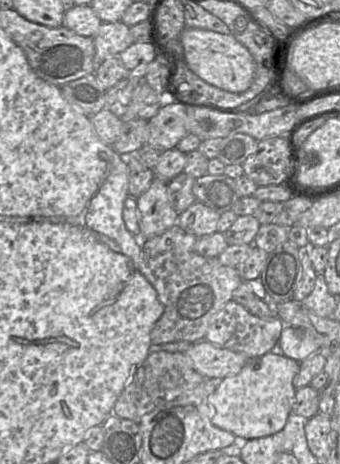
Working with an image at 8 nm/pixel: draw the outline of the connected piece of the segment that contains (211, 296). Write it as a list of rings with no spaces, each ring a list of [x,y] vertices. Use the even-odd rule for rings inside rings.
[[[175,224],[160,235],[141,240],[139,271],[155,288],[158,299],[164,306],[161,317],[156,321],[150,333],[153,344],[178,341],[195,343],[204,340],[211,318],[232,300],[234,290],[243,281],[235,267],[221,264],[216,257],[204,257],[197,254],[194,251],[197,239],[196,235]]]

